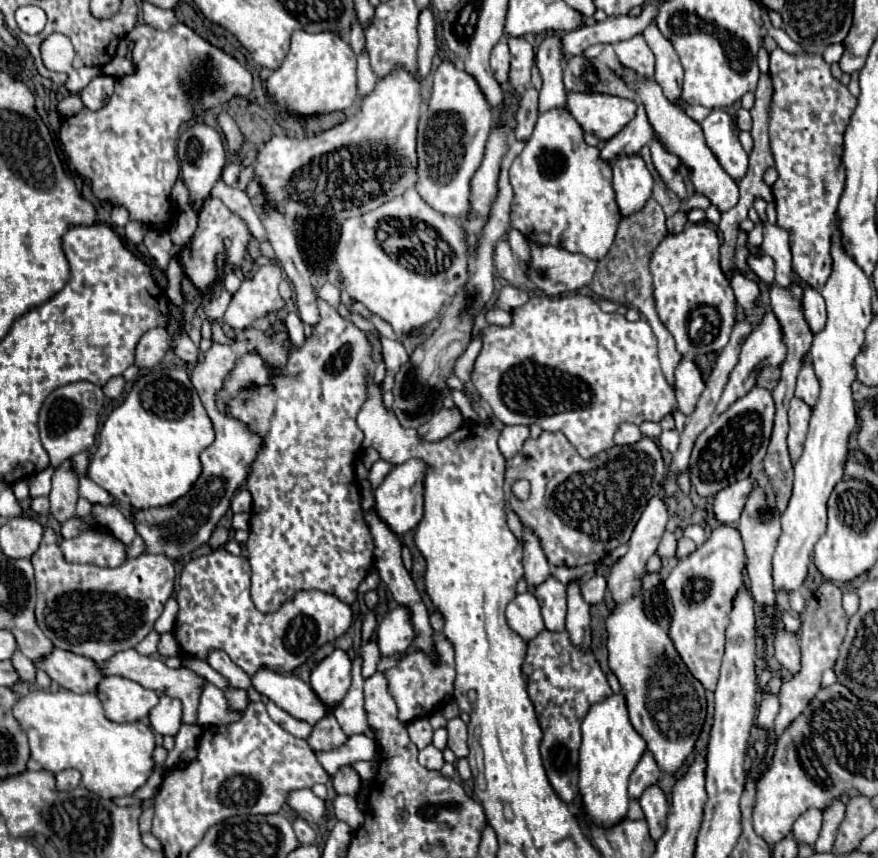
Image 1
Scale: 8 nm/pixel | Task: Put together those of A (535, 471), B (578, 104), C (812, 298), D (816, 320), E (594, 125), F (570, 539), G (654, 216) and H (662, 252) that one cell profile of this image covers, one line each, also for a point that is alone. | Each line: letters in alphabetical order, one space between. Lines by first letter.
A F
B E
C D
G
H

